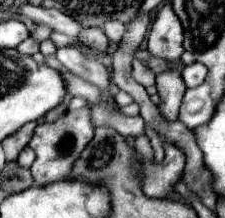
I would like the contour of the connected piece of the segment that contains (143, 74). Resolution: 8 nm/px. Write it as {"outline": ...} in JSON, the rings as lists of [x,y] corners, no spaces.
{"outline":[[[134,58],[132,61],[133,77],[143,85],[143,87],[149,87],[149,85],[155,85],[155,73],[149,69],[144,62],[140,59]]]}

